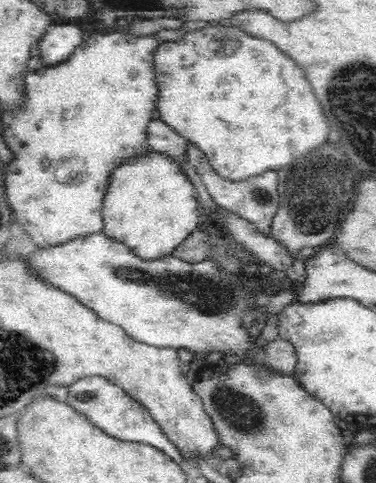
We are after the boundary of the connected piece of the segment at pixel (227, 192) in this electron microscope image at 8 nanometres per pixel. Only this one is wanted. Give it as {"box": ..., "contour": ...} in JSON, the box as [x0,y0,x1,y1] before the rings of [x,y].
{"box":[186,141,280,237],"contour":[[[190,141],[186,142],[186,158],[192,166],[196,167],[196,171],[200,175],[204,187],[206,187],[206,190],[218,207],[224,209],[227,213],[234,213],[240,218],[249,220],[252,224],[256,225],[257,230],[261,234],[272,237],[272,221],[276,216],[280,201],[277,190],[278,174],[276,171],[264,172],[263,174],[238,182],[222,179],[213,170],[213,166],[208,162],[205,154]]]}

